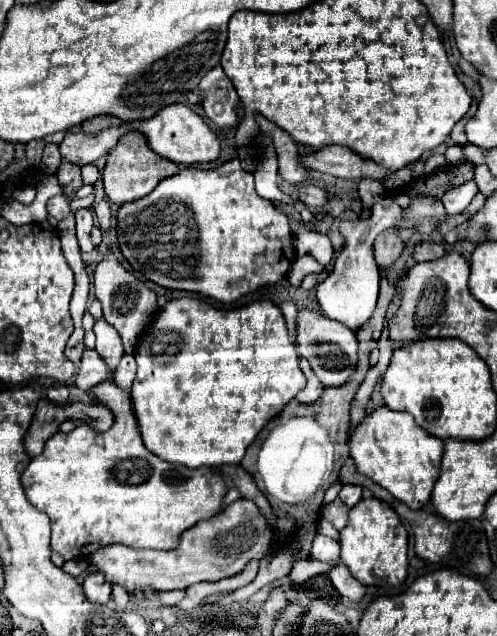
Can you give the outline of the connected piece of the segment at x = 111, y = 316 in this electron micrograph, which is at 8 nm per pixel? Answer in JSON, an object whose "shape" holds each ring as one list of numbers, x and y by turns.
{"shape":[[109,250,105,254,105,258,97,264,97,270,95,270,95,276,93,276,93,286,95,286,95,294,97,294,99,302,103,304,105,320,121,334,125,352,133,354,141,332,157,316,157,310,159,310,157,294,151,288,147,288,147,284,141,282,135,274,127,272,121,266,121,262,117,260,117,256,113,254,113,250]]}

